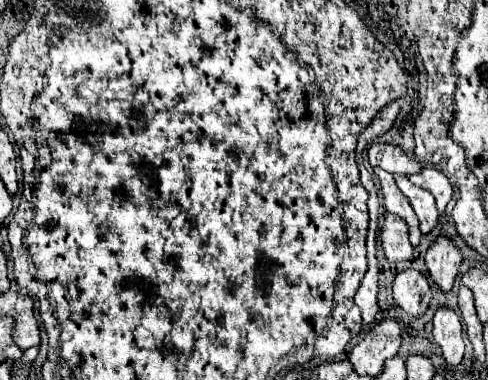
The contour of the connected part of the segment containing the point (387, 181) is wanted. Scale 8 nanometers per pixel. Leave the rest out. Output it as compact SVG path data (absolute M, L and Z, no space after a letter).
M374 168L378 180L380 180L380 192L382 192L382 200L384 200L384 208L392 214L398 214L400 218L404 218L410 226L410 242L412 246L418 246L422 240L422 232L420 232L420 224L416 218L416 212L412 210L410 202L404 198L404 194L400 194L400 190L396 190L394 178L392 174L388 174L386 170Z

